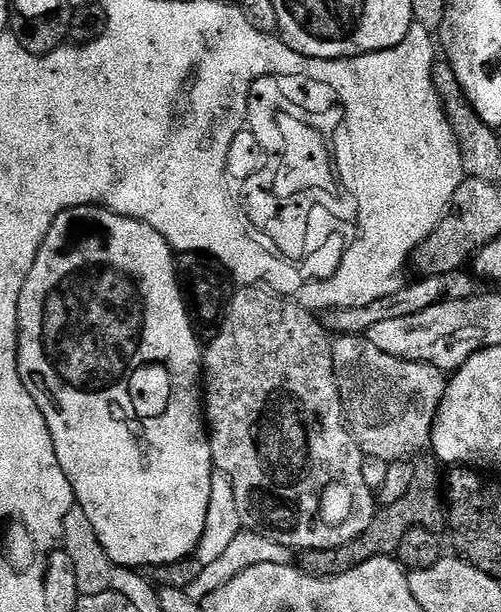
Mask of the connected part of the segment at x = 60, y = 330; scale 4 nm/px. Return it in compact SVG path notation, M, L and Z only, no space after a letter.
M74 207L70 211L61 211L56 217L56 221L52 221L48 233L42 238L42 243L38 247L36 261L29 273L26 274L26 280L18 298L18 372L20 373L20 381L24 385L24 389L28 389L28 397L32 397L32 401L36 401L36 405L44 417L48 433L52 437L52 445L56 451L60 469L68 477L68 481L74 490L74 501L77 510L84 517L88 517L88 521L91 522L92 529L95 530L95 535L99 539L104 553L109 557L114 567L149 569L164 566L166 563L179 562L181 559L191 558L197 552L198 542L204 533L204 525L208 517L210 486L214 480L216 468L214 466L214 458L212 457L212 449L210 448L210 436L204 418L204 403L200 398L200 368L204 351L200 343L198 347L198 339L194 336L194 330L196 330L195 324L192 322L190 314L186 312L186 306L178 288L175 252L166 244L164 237L160 237L160 233L156 233L156 229L152 229L152 225L129 219L123 215L117 215L114 211L106 210L105 207Z

